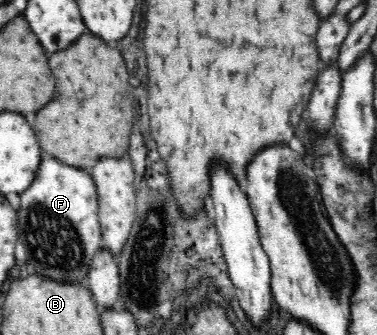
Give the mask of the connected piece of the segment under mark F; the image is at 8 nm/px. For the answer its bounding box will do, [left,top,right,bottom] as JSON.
[19,154,103,282]

